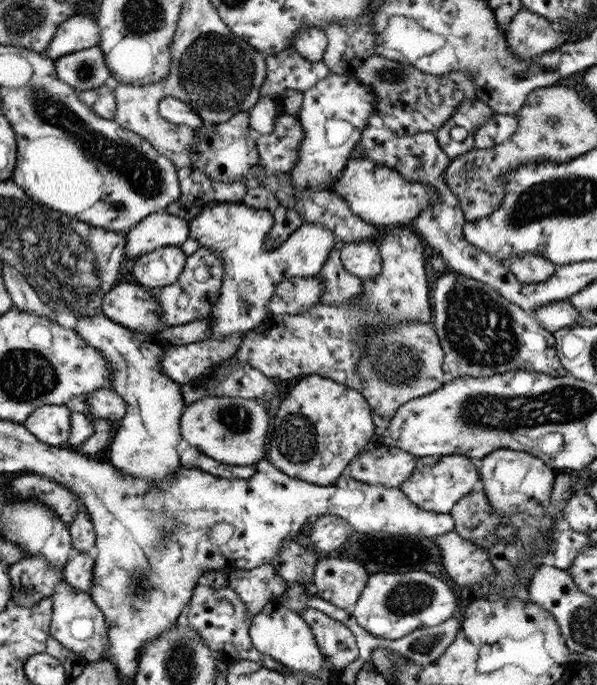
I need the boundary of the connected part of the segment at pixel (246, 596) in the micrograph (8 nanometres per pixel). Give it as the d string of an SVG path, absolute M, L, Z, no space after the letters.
M271 563L252 569L236 569L226 574L228 585L248 608L251 618L269 600L277 599L290 586L274 570Z

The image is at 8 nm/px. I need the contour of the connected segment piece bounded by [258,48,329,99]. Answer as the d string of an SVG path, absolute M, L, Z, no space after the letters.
M291 48L266 55L264 63L265 76L258 99L264 96L278 96L287 88L302 92L329 74L328 68L321 60L311 62Z

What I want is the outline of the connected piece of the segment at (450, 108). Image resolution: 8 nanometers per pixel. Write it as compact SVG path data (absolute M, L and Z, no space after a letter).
M377 54L367 57L357 68L352 69L352 76L364 86L368 86L374 94L374 114L393 134L403 136L418 132L437 130L454 112L463 99L475 99L474 84L467 74L461 71L434 75L424 73L411 65L383 58Z

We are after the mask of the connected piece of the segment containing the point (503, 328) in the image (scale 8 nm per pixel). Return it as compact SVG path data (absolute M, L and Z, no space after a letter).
M458 273L440 275L431 292L430 324L442 346L446 380L458 376L483 378L510 371L528 371L552 377L566 375L555 355L555 339L526 310L507 302L489 286Z

